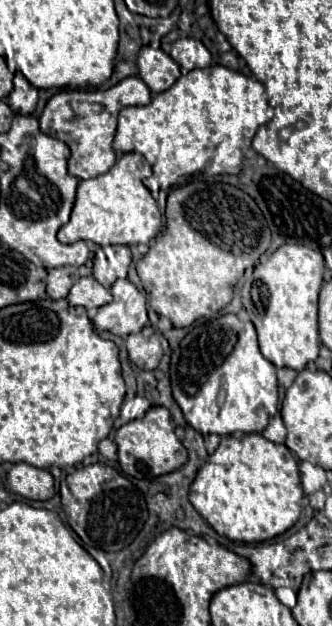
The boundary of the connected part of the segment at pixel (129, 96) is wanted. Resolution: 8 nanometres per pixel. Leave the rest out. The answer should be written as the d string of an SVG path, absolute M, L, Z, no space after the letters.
M126 77L106 91L60 91L46 103L40 115L40 129L50 137L68 143L72 151L68 161L70 175L78 179L92 179L106 173L116 161L112 141L120 109L130 105L148 105L150 99L150 89L140 77Z

